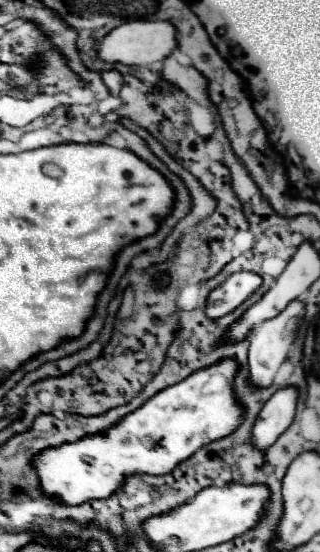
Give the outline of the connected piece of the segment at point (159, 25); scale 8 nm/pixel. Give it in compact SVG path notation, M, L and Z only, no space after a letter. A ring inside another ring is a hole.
M129 21L121 27L111 29L97 43L97 59L107 63L123 63L123 65L151 65L169 57L175 49L175 27L167 21Z

